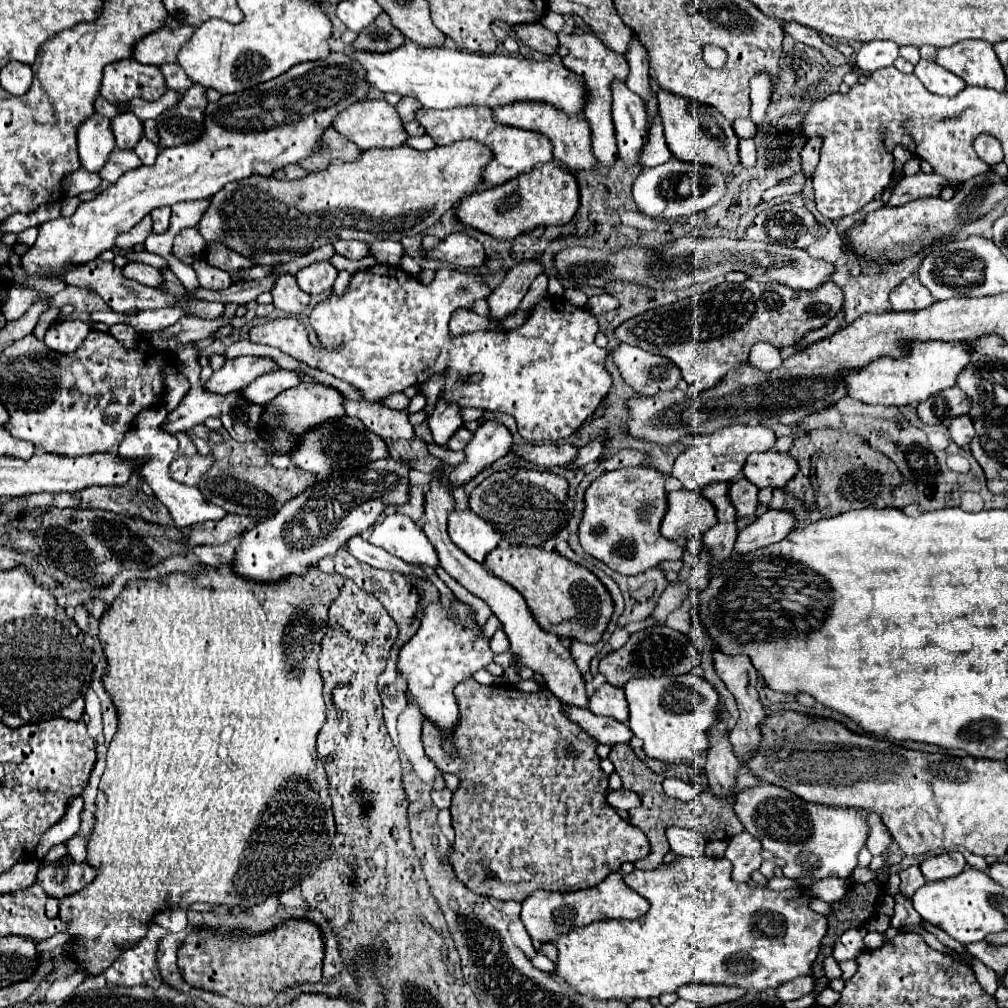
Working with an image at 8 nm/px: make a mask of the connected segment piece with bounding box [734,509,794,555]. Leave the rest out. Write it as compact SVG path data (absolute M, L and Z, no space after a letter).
M770 509L762 513L752 525L748 525L738 533L734 551L740 555L746 555L756 549L778 543L792 531L792 523L794 523L794 517L790 513Z

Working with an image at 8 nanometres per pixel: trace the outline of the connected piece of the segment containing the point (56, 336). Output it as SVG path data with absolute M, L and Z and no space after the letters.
M64 319L60 323L54 323L48 331L46 331L46 345L52 351L60 351L60 353L72 353L80 347L80 343L84 341L84 337L90 333L90 325L84 321L76 321L76 319Z

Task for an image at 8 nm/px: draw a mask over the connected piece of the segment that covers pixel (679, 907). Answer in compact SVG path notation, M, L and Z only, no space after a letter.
M706 855L678 857L672 865L660 865L654 871L634 869L624 875L624 883L650 901L650 911L634 921L596 921L558 935L554 941L558 949L554 973L578 993L594 999L650 999L664 991L672 993L686 983L740 985L746 991L764 991L776 989L800 975L810 975L820 939L826 933L826 917L808 907L808 889L752 889L746 883L732 881L730 873L730 861Z

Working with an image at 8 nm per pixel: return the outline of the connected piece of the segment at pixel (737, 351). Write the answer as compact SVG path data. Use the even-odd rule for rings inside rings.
M752 279L744 283L724 281L708 293L680 299L624 321L614 329L614 337L620 343L664 355L678 365L688 385L702 391L718 385L732 367L746 363L754 343L766 341L778 349L792 347L808 331L826 325L842 309L842 303L842 291L828 287L828 283L814 291L794 291L786 285L758 283Z

